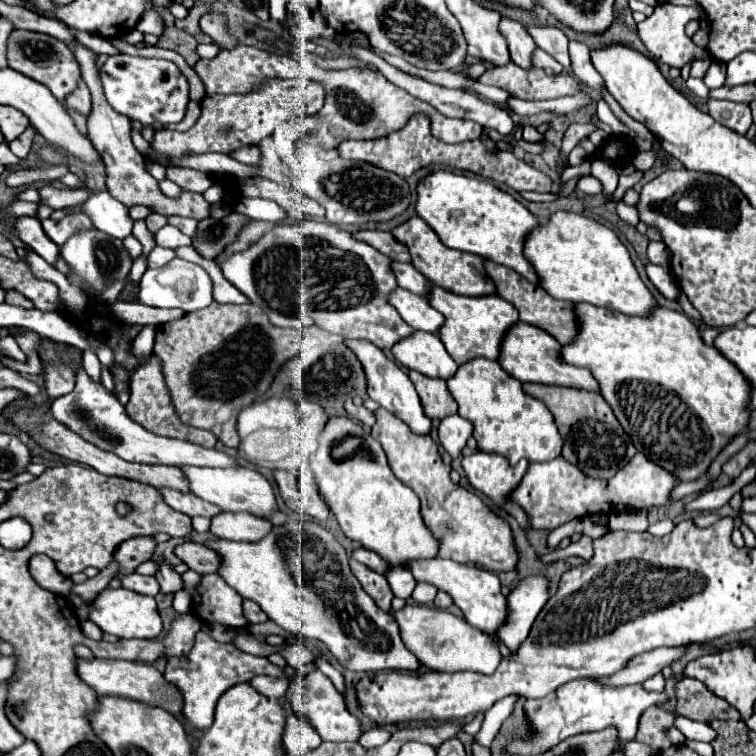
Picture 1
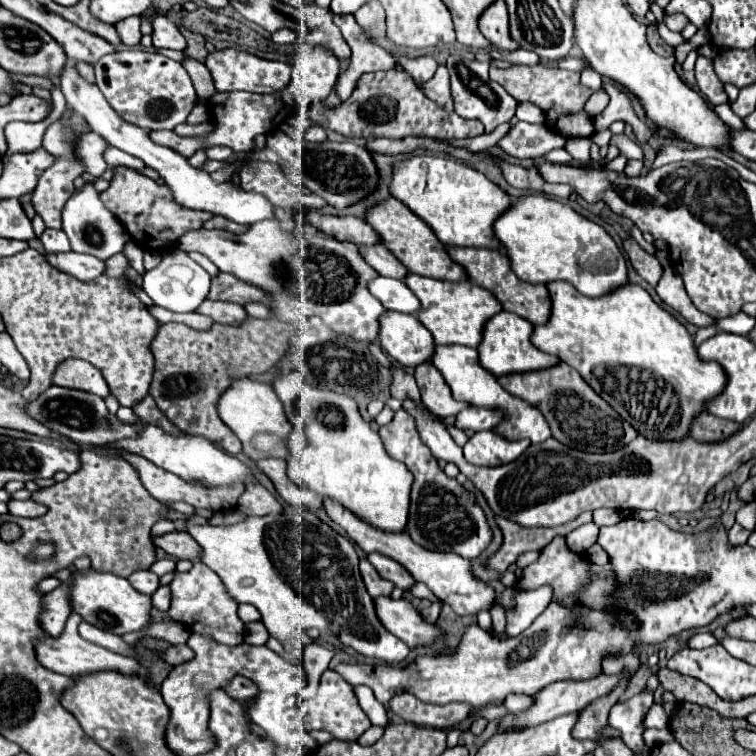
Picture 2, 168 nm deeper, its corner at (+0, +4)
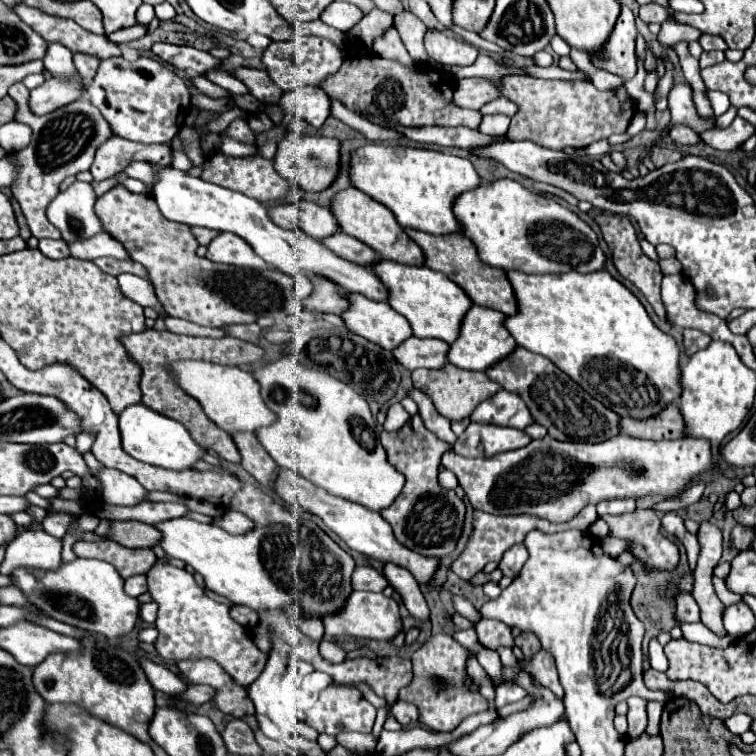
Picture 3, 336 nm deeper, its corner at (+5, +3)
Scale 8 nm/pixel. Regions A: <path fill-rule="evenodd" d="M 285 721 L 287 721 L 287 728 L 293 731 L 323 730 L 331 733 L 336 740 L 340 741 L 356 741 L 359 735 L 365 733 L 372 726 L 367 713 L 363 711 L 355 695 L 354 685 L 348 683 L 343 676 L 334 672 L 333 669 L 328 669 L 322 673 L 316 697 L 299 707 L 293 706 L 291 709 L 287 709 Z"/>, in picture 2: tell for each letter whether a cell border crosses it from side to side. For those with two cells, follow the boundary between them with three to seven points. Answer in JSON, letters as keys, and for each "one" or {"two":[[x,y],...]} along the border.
{"A":"one"}

